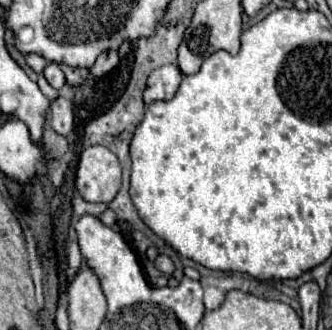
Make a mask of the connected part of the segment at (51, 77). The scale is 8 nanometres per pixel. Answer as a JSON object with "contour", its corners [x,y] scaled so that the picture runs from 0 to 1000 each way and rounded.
{"contour":[[[142,191],[130,227],[136,227],[142,252],[148,252],[160,270],[184,270],[184,264],[196,258],[196,227],[190,227],[190,215],[178,209],[172,191]]]}

